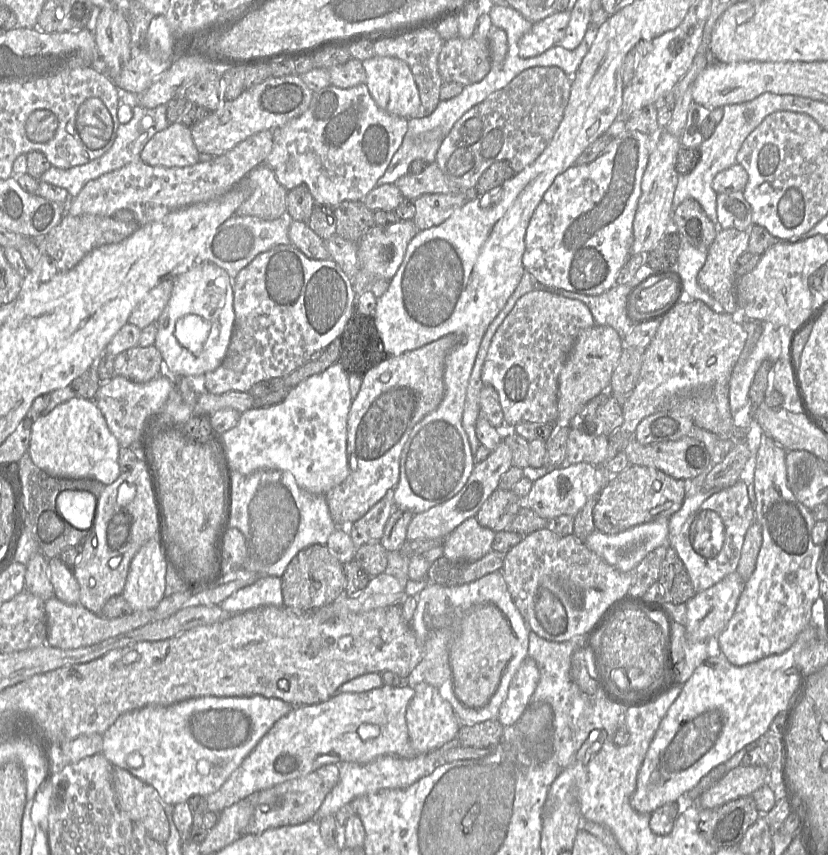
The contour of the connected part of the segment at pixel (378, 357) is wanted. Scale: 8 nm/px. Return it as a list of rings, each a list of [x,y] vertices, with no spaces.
[[[356,293],[351,314],[338,337],[338,346],[339,356],[337,363],[343,367],[343,371],[347,371],[348,373],[355,376],[360,376],[362,379],[369,370],[382,363],[389,356],[384,349],[380,334],[376,326],[374,314],[364,314],[358,309],[358,297],[356,297]]]

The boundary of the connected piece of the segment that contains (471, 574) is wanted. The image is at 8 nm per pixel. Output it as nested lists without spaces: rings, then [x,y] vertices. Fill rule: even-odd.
[[[491,550],[474,562],[454,562],[441,556],[428,569],[429,584],[455,587],[476,581],[492,572],[501,571],[505,553]]]

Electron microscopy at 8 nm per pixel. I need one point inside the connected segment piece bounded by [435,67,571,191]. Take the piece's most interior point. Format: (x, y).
(516, 123)

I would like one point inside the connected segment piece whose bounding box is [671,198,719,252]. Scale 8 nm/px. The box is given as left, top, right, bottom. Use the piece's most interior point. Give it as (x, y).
(693, 225)

